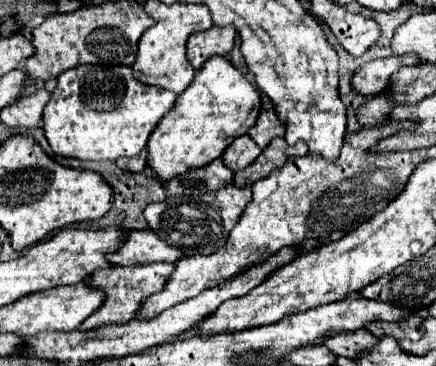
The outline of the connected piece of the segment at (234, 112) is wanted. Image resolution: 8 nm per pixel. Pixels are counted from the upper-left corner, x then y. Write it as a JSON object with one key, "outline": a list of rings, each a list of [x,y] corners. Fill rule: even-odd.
{"outline":[[[212,57],[200,71],[196,71],[192,85],[176,97],[172,113],[168,113],[156,127],[156,133],[152,133],[146,165],[162,183],[190,169],[200,169],[218,159],[236,137],[246,135],[256,123],[258,113],[260,95],[256,87],[236,71],[226,57]]]}

